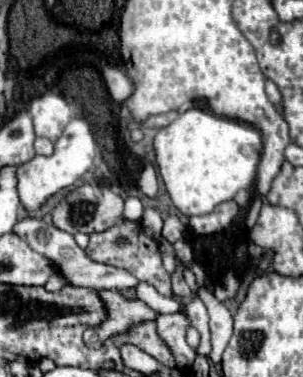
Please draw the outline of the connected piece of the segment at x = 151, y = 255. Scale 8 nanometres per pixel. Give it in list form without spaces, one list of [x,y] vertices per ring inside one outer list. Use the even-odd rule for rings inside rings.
[[[139,219],[139,221],[121,221],[121,223],[113,225],[113,227],[107,229],[107,231],[89,235],[89,245],[87,245],[85,253],[87,253],[93,261],[97,261],[97,263],[107,263],[107,265],[113,265],[113,267],[123,267],[123,269],[127,269],[127,271],[133,273],[139,281],[145,281],[145,283],[153,285],[161,295],[171,295],[171,275],[169,275],[169,273],[165,271],[165,267],[163,267],[157,241],[145,235],[143,225],[141,225],[141,219]],[[117,237],[125,237],[127,243],[125,243],[125,245],[119,245],[119,243],[117,243]]]

